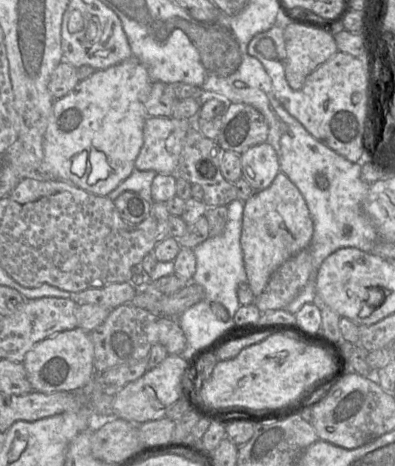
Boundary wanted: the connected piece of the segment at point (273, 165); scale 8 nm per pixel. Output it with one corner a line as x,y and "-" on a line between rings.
267,142
254,145
241,154
242,177
254,191
268,188
280,172
275,149

